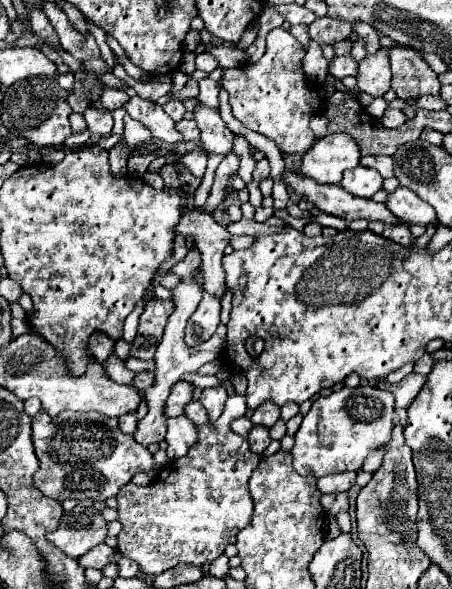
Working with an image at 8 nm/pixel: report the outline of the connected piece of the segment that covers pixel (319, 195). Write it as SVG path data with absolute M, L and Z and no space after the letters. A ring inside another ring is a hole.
M285 173L283 179L309 203L313 203L317 209L329 215L341 217L345 221L367 219L367 221L381 221L385 225L399 223L399 217L393 217L391 211L383 203L375 203L371 199L361 199L361 197L351 197L351 193L347 193L339 185L319 185L307 177L293 175L293 173Z

